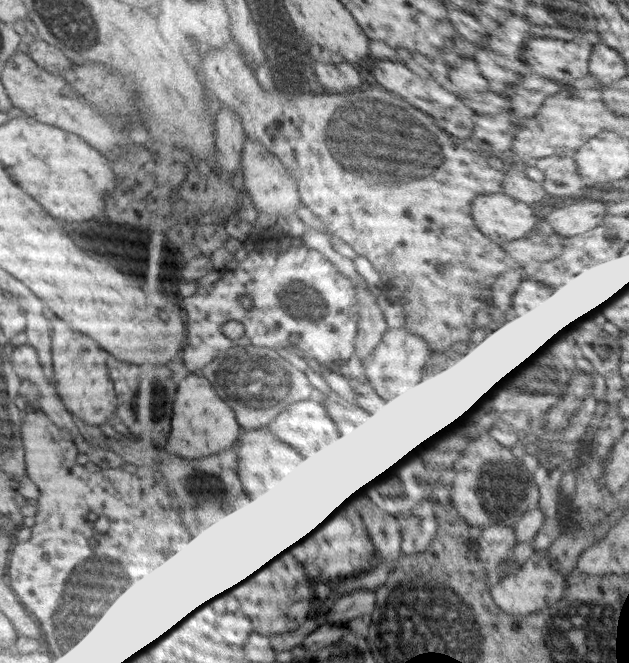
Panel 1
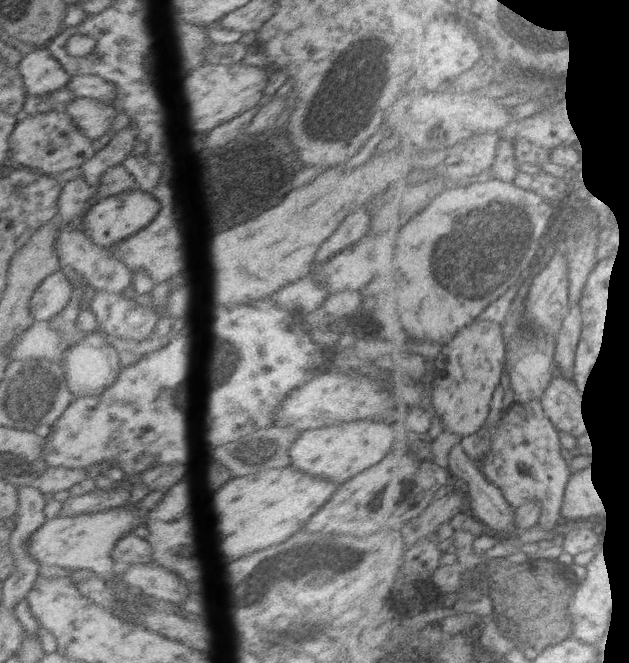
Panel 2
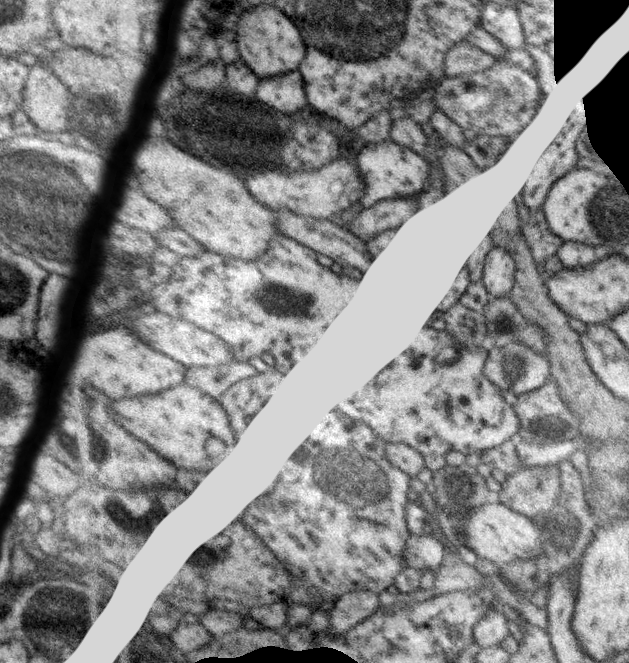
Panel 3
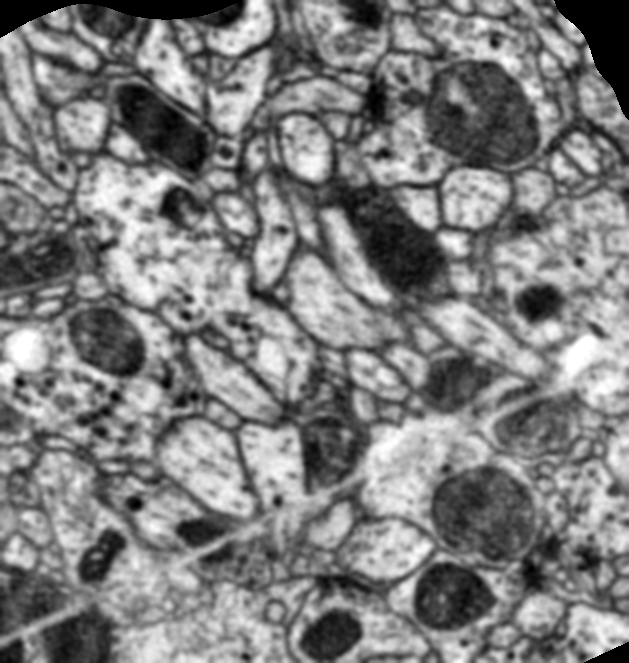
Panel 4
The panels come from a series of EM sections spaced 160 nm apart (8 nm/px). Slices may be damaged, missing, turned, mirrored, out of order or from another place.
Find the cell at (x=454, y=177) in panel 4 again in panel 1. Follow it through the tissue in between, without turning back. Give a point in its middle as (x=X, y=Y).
(x=311, y=7)

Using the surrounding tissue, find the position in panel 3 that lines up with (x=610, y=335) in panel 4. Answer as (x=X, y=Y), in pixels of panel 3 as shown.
(x=143, y=8)

